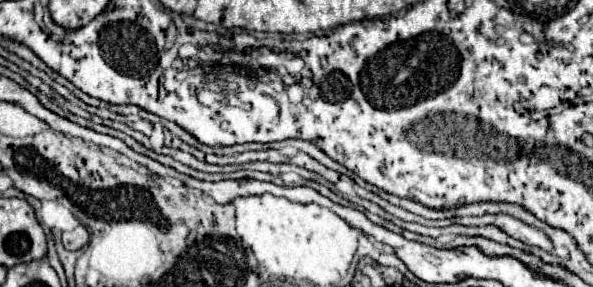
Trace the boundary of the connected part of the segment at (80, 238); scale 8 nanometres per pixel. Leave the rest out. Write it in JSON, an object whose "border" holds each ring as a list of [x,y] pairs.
{"border":[[[77,226],[71,232],[63,234],[63,244],[67,250],[81,250],[89,242],[89,232],[85,226]]]}

